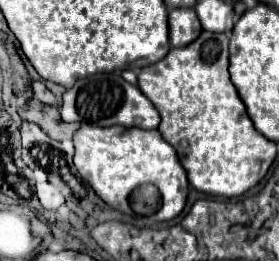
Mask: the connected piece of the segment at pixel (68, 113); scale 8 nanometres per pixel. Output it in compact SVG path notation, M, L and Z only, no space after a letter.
M97 73L85 79L79 79L71 89L63 93L63 105L61 105L61 119L71 123L83 119L97 127L111 127L111 125L123 125L123 127L141 127L141 129L157 129L159 125L159 111L155 105L139 91L139 87L127 83L117 73Z

